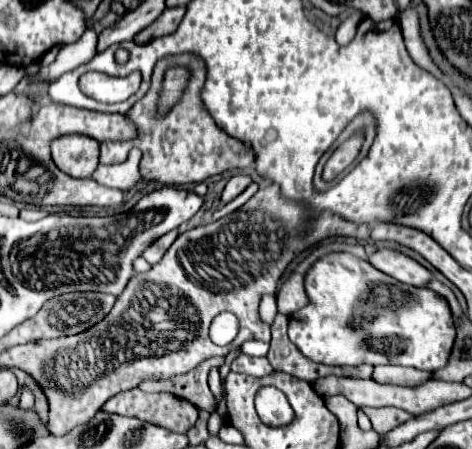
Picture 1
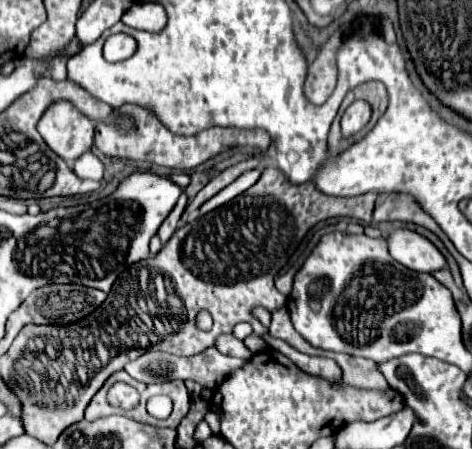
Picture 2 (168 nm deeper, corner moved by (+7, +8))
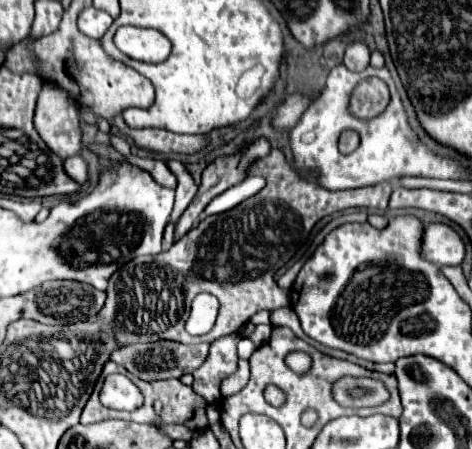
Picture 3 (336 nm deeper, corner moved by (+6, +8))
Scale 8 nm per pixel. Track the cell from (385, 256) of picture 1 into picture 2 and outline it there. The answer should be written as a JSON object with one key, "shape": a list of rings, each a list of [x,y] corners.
{"shape":[[[394,230],[388,236],[388,252],[402,266],[414,272],[436,272],[446,266],[444,256],[420,234],[410,230]]]}

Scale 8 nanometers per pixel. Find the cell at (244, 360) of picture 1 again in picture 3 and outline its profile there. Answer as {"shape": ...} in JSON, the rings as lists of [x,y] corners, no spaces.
{"shape":[[[229,334],[217,338],[205,362],[193,370],[193,384],[191,388],[203,396],[209,404],[215,404],[221,400],[221,380],[227,378],[237,370],[237,342],[241,340],[239,334]]]}

